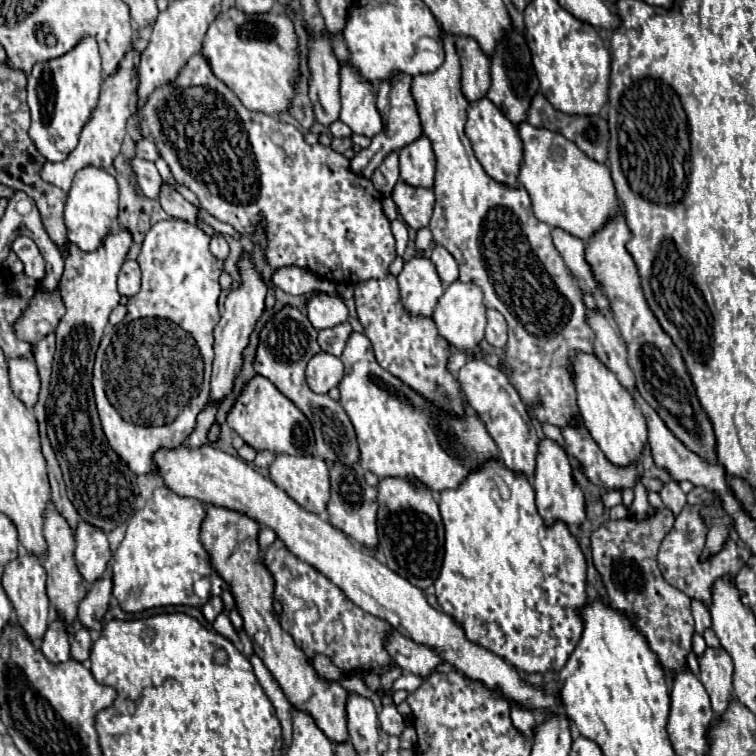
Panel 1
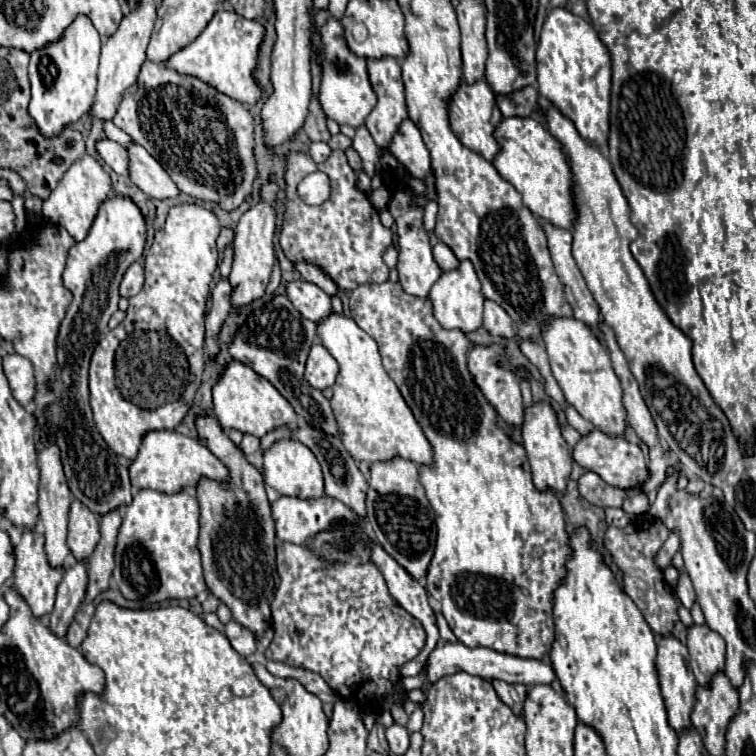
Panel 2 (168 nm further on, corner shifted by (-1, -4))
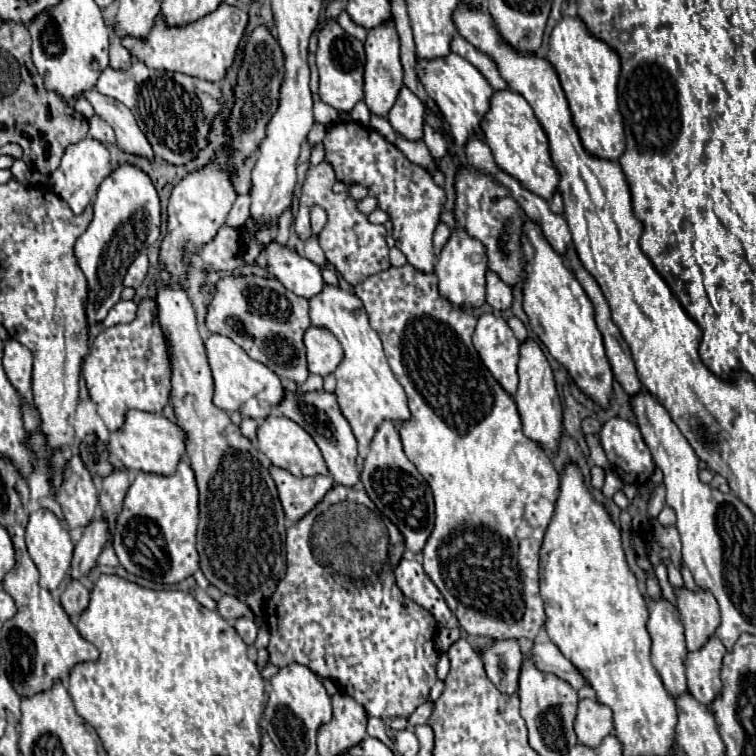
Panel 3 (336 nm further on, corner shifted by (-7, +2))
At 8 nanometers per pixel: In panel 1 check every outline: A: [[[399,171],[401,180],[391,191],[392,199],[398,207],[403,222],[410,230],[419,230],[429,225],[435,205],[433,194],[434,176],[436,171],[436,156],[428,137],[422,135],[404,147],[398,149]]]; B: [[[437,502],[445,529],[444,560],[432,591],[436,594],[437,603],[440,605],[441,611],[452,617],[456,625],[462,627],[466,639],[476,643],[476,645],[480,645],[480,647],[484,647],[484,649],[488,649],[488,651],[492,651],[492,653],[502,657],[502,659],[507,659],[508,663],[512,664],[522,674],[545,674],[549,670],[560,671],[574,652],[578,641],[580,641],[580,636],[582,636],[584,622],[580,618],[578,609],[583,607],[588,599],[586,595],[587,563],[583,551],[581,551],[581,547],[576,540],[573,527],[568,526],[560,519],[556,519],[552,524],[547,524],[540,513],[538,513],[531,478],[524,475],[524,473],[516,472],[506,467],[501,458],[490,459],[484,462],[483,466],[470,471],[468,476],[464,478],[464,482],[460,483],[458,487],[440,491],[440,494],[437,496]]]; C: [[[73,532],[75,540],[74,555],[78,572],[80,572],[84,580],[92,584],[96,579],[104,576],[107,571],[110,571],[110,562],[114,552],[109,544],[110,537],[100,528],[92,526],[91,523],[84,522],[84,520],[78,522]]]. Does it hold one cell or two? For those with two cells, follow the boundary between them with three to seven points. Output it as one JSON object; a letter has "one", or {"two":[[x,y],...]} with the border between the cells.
{"A":{"two":[[401,180],[413,186],[432,188]]},"B":"one","C":"one"}

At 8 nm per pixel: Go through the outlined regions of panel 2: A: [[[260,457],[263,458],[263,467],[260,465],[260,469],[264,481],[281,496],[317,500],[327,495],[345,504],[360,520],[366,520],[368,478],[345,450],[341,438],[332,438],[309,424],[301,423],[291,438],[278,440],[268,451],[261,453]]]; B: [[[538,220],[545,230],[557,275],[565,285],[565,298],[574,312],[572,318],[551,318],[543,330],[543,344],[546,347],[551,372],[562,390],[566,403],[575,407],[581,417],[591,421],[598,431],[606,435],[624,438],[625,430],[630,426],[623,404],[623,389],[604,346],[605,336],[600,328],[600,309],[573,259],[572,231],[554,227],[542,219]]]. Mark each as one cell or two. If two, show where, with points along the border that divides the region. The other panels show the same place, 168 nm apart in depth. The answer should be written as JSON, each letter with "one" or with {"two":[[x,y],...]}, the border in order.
{"A":{"two":[[291,437],[302,442],[317,459],[321,468],[325,494]]},"B":{"two":[[573,318],[580,320],[603,344]]}}

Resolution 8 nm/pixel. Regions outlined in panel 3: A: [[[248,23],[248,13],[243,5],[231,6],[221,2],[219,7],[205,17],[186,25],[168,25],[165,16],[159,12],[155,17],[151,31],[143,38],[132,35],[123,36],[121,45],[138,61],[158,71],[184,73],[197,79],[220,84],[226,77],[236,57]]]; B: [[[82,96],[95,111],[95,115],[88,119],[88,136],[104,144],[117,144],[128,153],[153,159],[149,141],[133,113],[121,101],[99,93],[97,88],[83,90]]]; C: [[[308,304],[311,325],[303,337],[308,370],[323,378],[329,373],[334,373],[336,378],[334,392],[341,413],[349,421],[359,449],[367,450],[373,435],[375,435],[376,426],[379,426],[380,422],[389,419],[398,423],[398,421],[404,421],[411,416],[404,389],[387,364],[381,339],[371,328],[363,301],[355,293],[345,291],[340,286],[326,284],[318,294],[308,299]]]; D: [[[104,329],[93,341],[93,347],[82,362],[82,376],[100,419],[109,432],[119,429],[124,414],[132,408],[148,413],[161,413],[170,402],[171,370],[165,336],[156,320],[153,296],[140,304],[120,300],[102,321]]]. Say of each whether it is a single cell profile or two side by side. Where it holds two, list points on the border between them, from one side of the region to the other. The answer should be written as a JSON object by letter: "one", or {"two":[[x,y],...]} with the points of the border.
{"A":"one","B":{"two":[[95,114],[98,114],[112,128],[116,143]]},"C":{"two":[[311,324],[325,327],[342,348],[342,358],[334,372]]},"D":{"two":[[138,304],[135,317],[132,320],[126,323],[105,326]]}}

